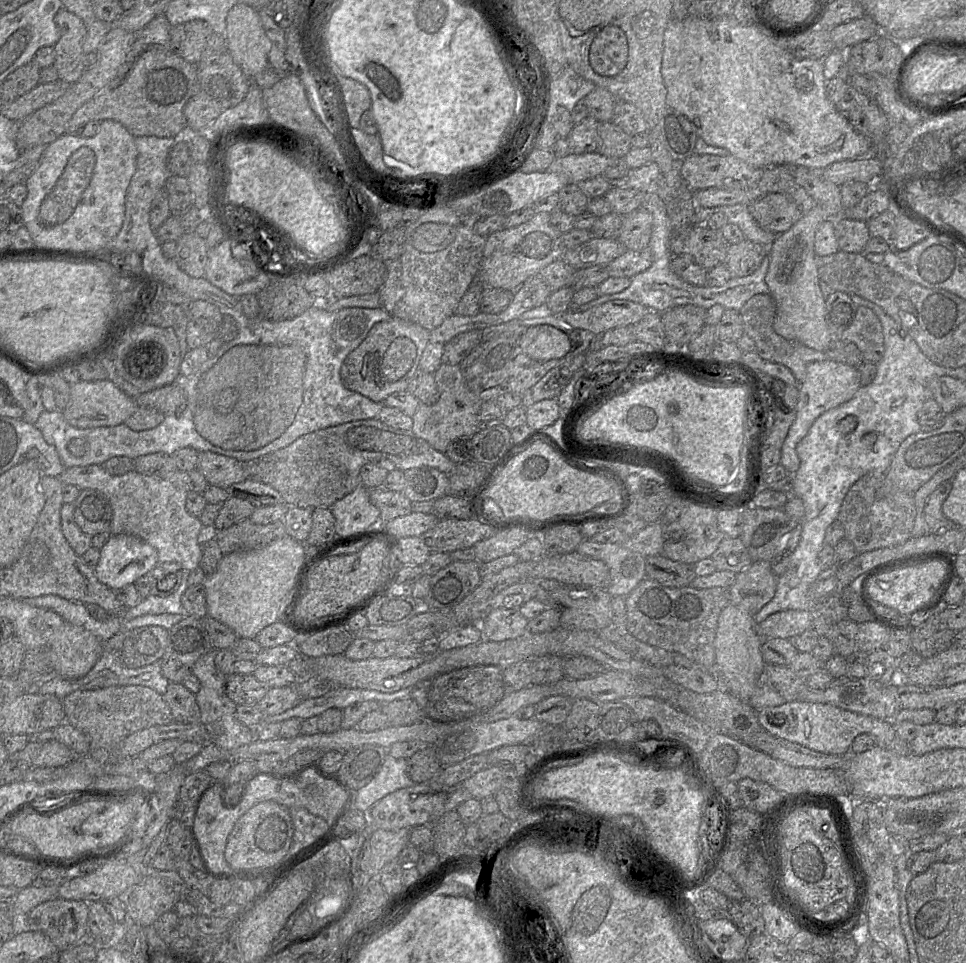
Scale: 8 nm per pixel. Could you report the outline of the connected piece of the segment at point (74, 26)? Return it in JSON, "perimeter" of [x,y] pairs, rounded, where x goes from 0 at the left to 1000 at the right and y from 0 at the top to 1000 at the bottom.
{"perimeter":[[[66,7],[59,12],[56,21],[62,31],[62,39],[56,47],[58,58],[55,69],[63,84],[76,87],[89,73],[86,46],[90,25]]]}

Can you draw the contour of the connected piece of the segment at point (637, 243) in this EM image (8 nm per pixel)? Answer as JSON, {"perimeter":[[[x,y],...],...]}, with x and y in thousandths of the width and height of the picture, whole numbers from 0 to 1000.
{"perimeter":[[[663,215],[644,224],[644,234],[639,248],[649,260],[670,259],[675,244],[676,225],[672,218]]]}

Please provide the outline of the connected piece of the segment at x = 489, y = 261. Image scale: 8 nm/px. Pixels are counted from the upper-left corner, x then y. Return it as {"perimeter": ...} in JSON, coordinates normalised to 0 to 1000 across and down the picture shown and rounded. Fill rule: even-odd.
{"perimeter":[[[555,221],[545,232],[522,237],[503,246],[494,293],[497,293],[500,298],[533,302],[548,288],[558,283],[577,269],[581,269],[583,263],[583,242],[570,234],[568,221]]]}

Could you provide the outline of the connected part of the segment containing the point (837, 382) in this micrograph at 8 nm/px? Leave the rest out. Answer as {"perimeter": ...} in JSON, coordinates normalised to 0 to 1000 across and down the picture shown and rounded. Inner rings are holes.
{"perimeter":[[[859,373],[844,375],[836,379],[834,391],[830,398],[827,398],[827,414],[823,425],[824,434],[808,467],[807,482],[817,492],[822,492],[828,485],[824,463],[835,452],[844,436],[857,426],[882,414],[890,402],[890,388],[887,381]]]}

